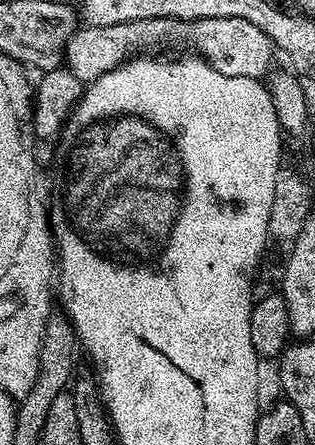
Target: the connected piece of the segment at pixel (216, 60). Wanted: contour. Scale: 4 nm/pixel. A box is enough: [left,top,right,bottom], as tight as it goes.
[64,18,276,82]

